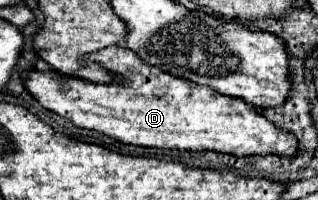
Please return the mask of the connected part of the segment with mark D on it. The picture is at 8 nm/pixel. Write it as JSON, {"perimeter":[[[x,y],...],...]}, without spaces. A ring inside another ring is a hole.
{"perimeter":[[[125,46],[103,48],[89,56],[89,60],[99,62],[109,72],[123,74],[129,84],[93,84],[79,78],[33,70],[23,74],[27,90],[37,96],[43,108],[57,112],[75,126],[99,130],[123,144],[215,150],[235,156],[277,154],[293,158],[299,152],[299,140],[295,134],[281,130],[243,98],[225,96],[207,86],[195,86],[183,78],[175,78],[157,66],[149,66]]]}

